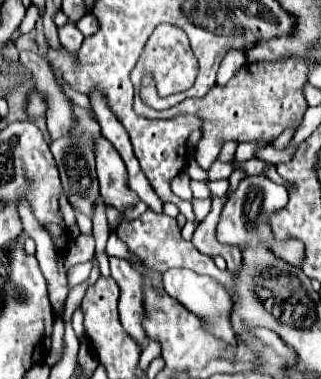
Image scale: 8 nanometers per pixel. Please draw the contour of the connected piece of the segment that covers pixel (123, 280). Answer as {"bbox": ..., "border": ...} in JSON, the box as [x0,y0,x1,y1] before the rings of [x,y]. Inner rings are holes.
{"bbox":[109,257,147,345],"border":[[[109,257],[111,265],[111,277],[121,287],[119,297],[119,315],[123,329],[141,345],[147,337],[143,329],[145,319],[145,307],[143,307],[143,279],[141,273],[131,267],[129,261]]]}

